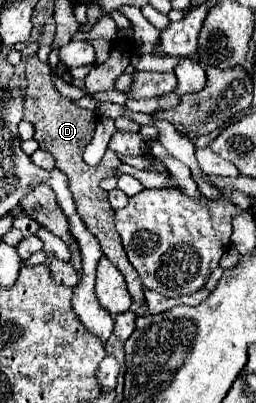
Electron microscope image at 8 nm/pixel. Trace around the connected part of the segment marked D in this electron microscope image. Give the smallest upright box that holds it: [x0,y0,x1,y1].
[23,54,145,306]

